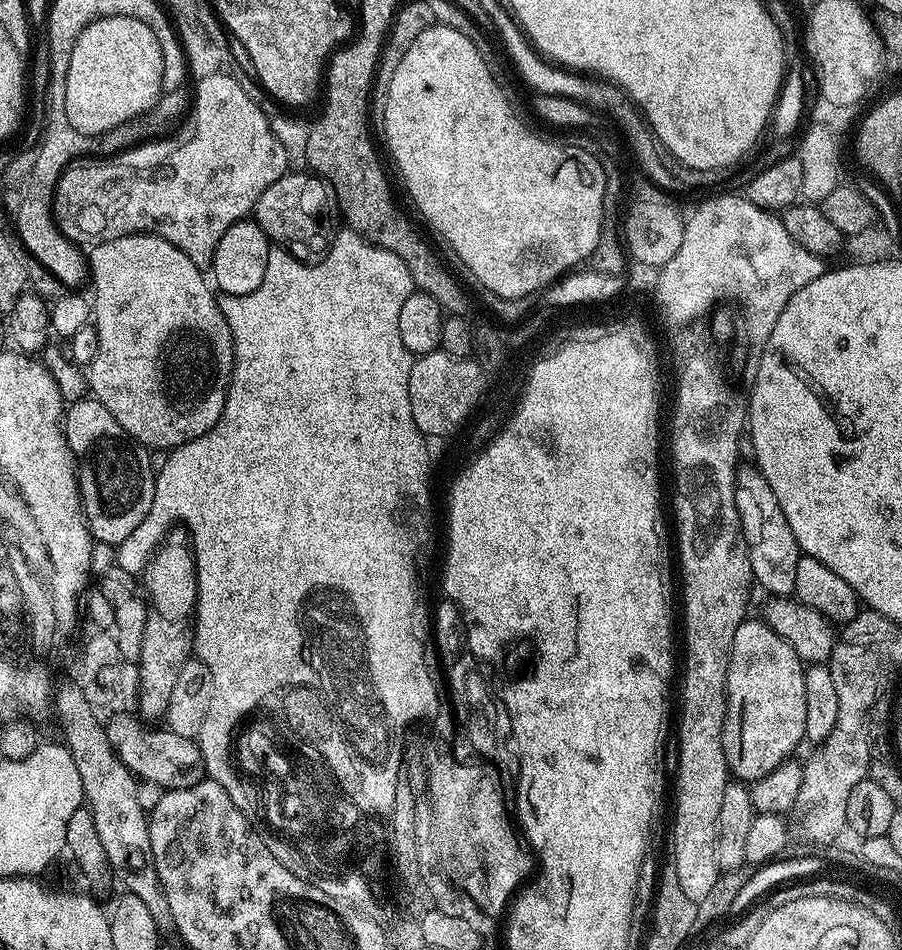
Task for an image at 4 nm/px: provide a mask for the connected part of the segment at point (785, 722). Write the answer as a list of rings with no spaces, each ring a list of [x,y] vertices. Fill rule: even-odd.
[[[745,618],[734,630],[728,659],[728,713],[724,723],[724,753],[731,775],[742,782],[755,782],[770,774],[793,755],[796,743],[804,740],[806,730],[805,665],[794,650],[775,632],[767,619]]]

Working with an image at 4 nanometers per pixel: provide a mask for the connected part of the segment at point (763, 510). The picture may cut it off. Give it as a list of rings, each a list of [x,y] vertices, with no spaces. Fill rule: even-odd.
[[[741,467],[737,471],[736,505],[744,540],[748,544],[753,581],[759,587],[761,584],[769,592],[769,597],[791,597],[796,590],[794,574],[798,571],[802,553],[794,538],[794,530],[790,530],[790,522],[786,522],[786,514],[782,514],[782,506],[778,506],[778,498],[774,498],[774,490],[770,490],[770,482],[766,482],[759,468]]]

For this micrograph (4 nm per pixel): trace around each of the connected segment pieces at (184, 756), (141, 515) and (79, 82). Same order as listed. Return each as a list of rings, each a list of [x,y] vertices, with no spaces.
[[[120,713],[107,717],[104,724],[107,738],[121,762],[141,781],[146,780],[162,790],[184,789],[196,783],[202,772],[199,745],[193,740],[177,736],[175,732],[167,728],[154,730],[146,728],[145,724],[147,723],[135,713]]]
[[[83,398],[67,405],[66,411],[62,417],[62,427],[64,437],[70,446],[73,456],[76,458],[76,466],[80,478],[80,501],[84,507],[84,517],[88,523],[88,529],[92,531],[93,541],[104,544],[119,546],[146,518],[150,510],[150,502],[154,502],[154,490],[156,489],[157,469],[152,468],[152,460],[149,449],[143,444],[138,443],[133,436],[126,434],[122,426],[98,402],[95,398]]]
[[[101,16],[79,34],[70,55],[63,108],[70,126],[100,136],[150,110],[162,95],[162,49],[154,31],[129,16]]]

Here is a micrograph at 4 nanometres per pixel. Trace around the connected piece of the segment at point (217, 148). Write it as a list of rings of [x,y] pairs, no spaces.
[[[222,74],[201,76],[195,83],[190,119],[171,134],[117,152],[114,162],[108,162],[98,170],[95,158],[77,158],[65,168],[56,183],[54,211],[57,226],[73,245],[91,246],[119,236],[161,236],[178,246],[178,250],[201,270],[207,269],[214,258],[214,250],[218,250],[218,242],[222,242],[222,234],[239,220],[249,219],[258,198],[289,171],[290,159],[274,134],[269,114],[252,101],[245,85]]]

